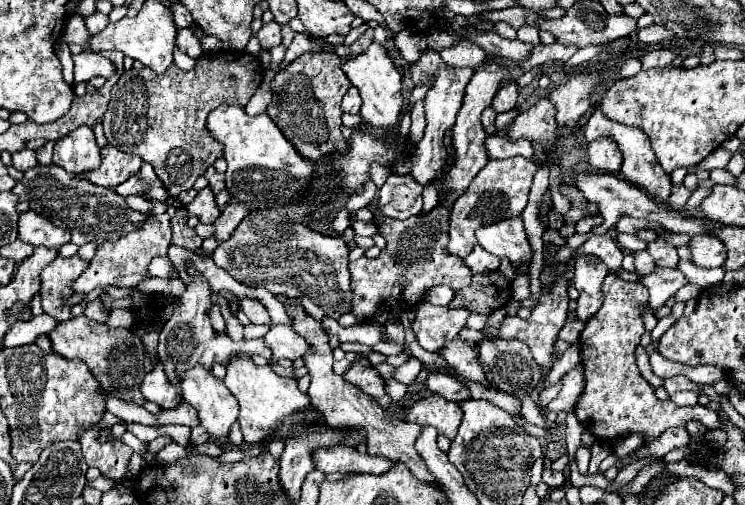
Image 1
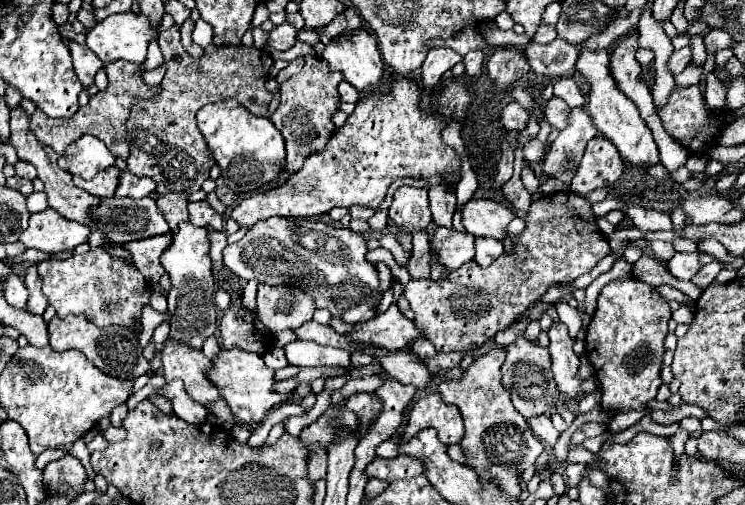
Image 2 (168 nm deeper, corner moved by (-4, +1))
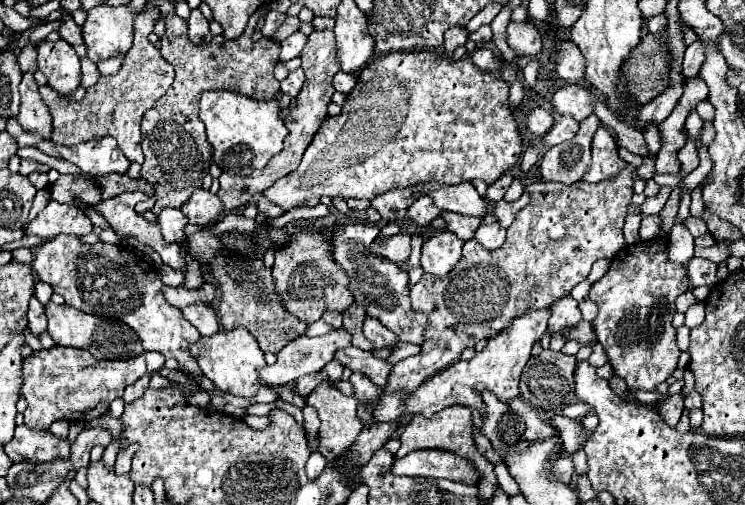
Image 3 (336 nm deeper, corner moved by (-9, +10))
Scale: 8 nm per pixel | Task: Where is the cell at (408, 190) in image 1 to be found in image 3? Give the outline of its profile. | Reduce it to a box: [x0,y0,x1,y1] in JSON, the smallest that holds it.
[406,194,440,226]

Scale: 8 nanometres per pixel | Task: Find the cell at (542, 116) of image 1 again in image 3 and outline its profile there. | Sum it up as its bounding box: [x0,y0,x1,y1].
[552,84,594,120]

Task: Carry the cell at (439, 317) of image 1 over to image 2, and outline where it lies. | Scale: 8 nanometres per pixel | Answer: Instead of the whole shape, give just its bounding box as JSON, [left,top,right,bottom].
[347,281,421,351]

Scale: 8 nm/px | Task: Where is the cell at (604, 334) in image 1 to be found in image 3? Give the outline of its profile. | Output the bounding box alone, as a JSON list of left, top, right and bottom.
[588,238,690,390]

